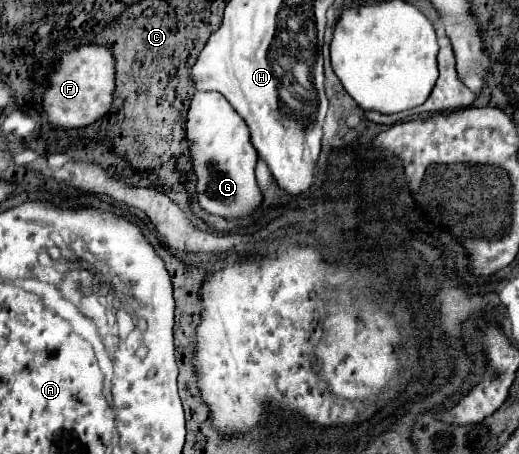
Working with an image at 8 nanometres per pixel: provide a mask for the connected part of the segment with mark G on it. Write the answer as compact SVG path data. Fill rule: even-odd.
M196 92L188 106L186 142L190 164L196 176L196 198L204 212L226 220L244 220L262 204L262 194L256 184L254 168L258 154L250 144L248 126L232 110L220 92Z

